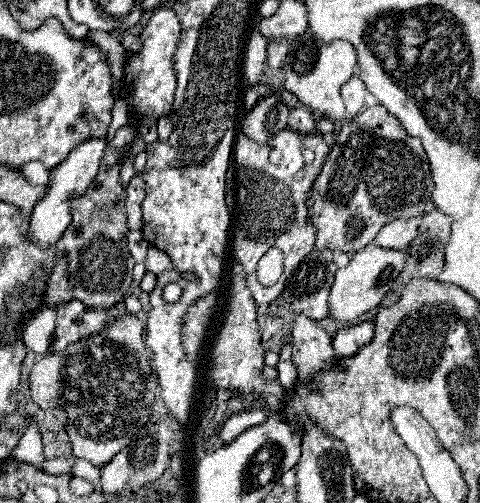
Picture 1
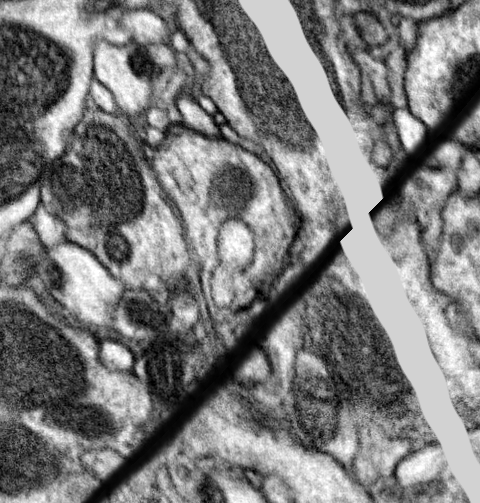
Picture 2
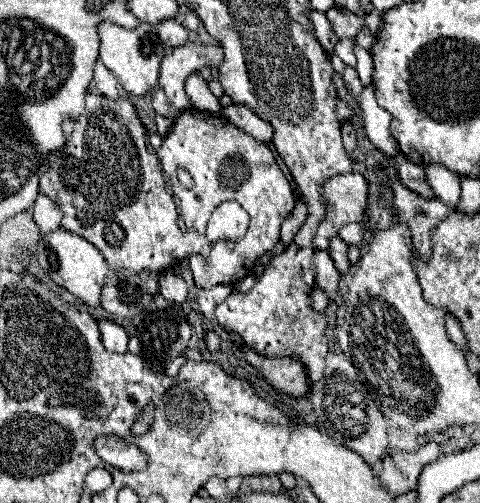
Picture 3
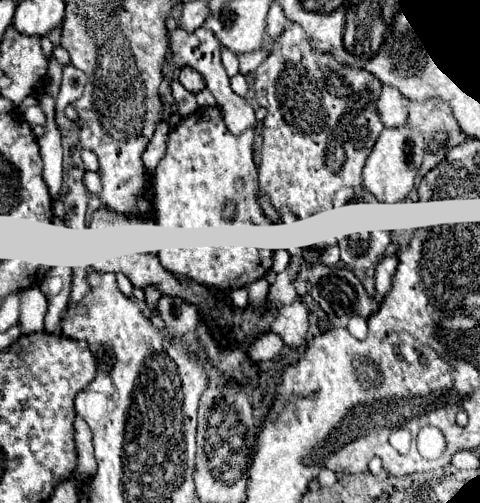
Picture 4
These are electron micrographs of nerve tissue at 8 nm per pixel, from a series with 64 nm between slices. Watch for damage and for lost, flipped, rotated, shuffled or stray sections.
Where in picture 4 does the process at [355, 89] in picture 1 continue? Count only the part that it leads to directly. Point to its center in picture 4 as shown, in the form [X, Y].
[277, 21]

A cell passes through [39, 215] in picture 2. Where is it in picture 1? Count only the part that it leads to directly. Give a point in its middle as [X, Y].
[399, 234]

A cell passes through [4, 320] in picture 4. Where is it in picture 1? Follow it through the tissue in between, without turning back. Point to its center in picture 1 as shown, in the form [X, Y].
[50, 216]

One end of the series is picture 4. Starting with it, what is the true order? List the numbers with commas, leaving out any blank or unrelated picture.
4, 3, 2, 1

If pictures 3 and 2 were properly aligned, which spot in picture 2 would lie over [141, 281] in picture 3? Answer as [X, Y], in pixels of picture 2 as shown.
[151, 299]

